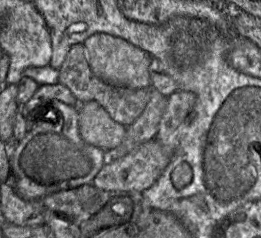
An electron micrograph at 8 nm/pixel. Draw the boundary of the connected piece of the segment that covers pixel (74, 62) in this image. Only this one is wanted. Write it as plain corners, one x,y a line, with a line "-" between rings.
83,43
75,44
69,50
61,68
59,68
58,80
69,88
79,103
97,101
115,121
126,127
132,124
143,112
152,95
151,85
143,88
129,88
106,82
96,76
87,62

